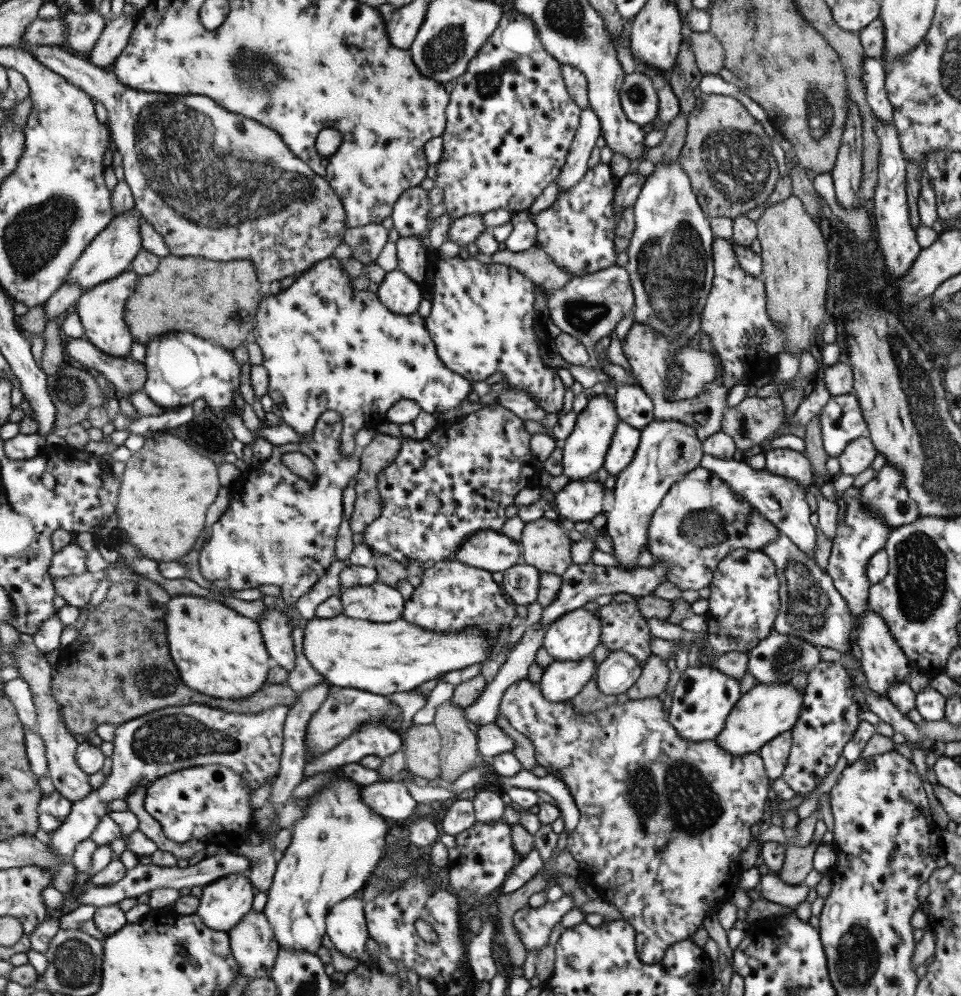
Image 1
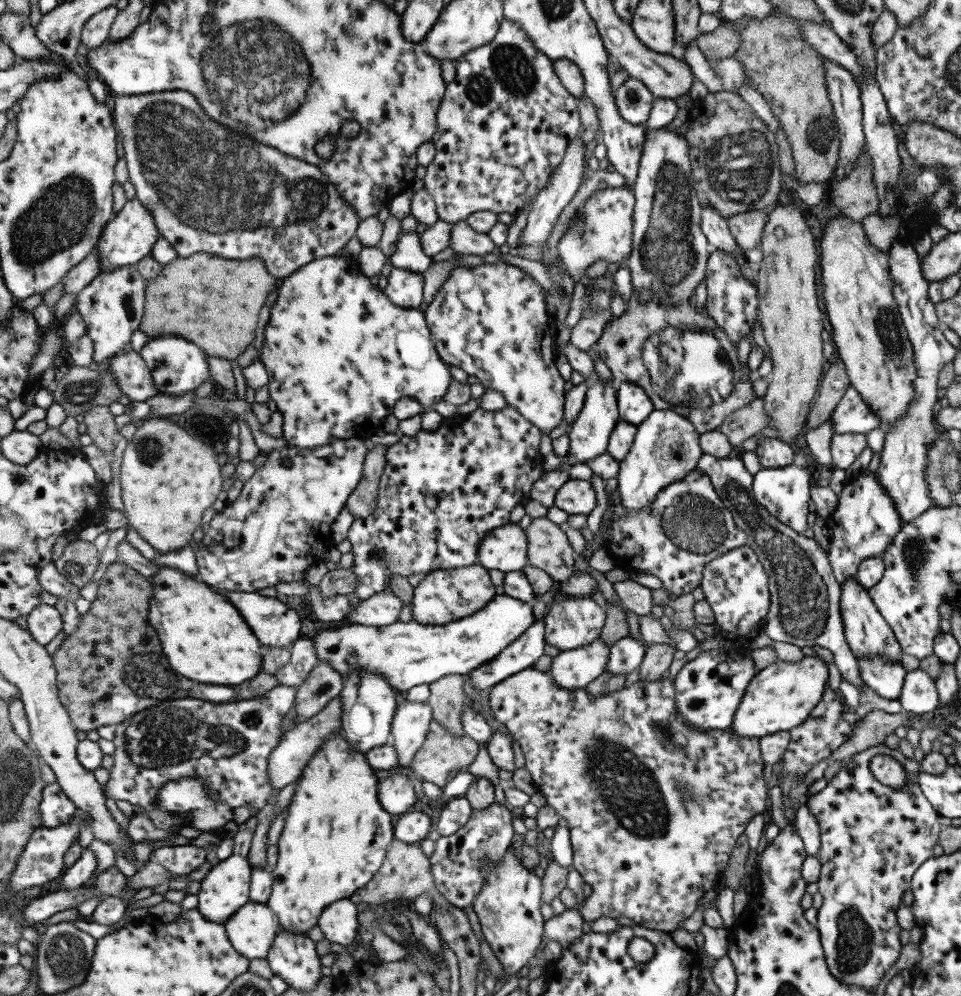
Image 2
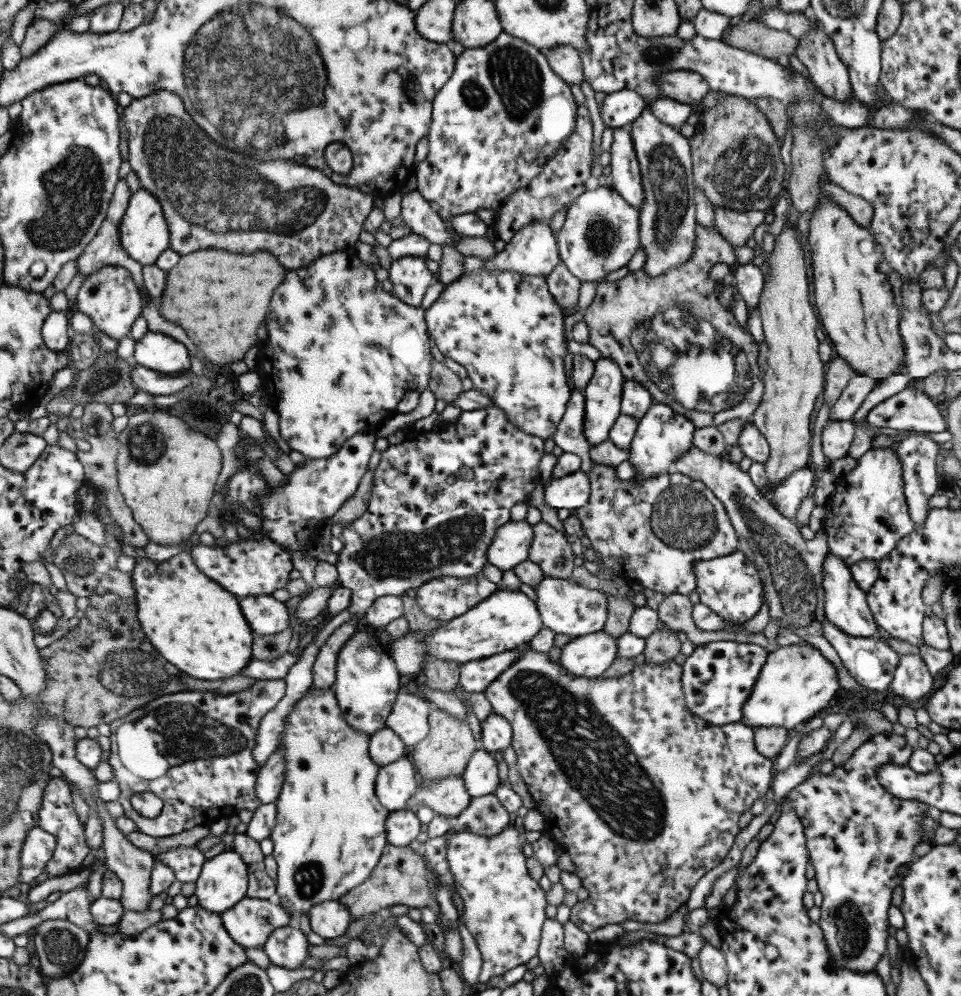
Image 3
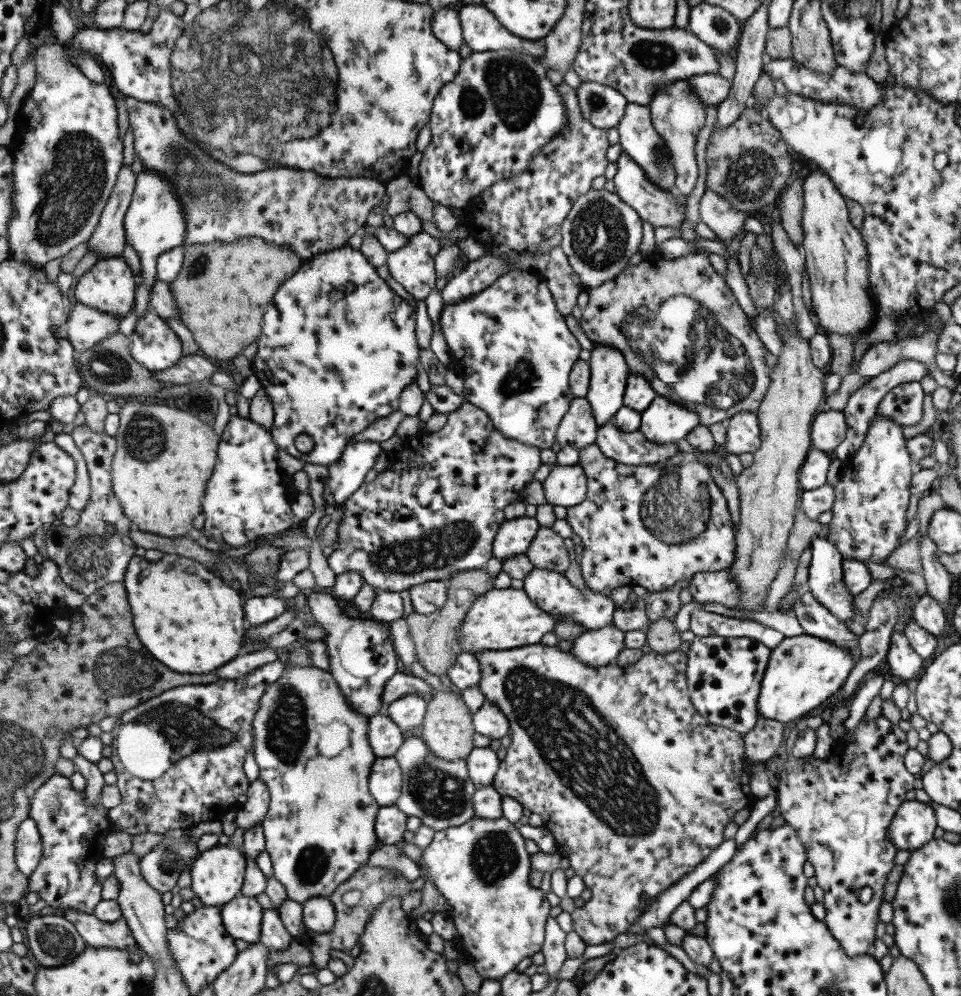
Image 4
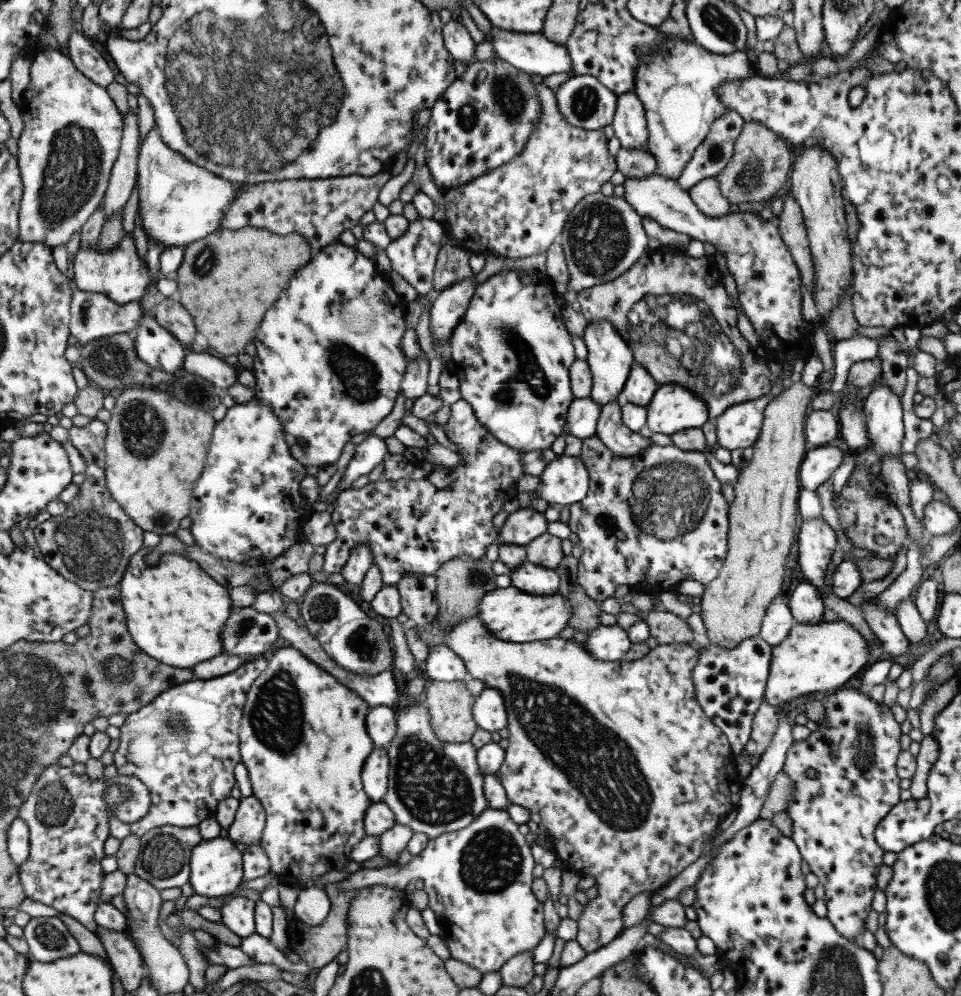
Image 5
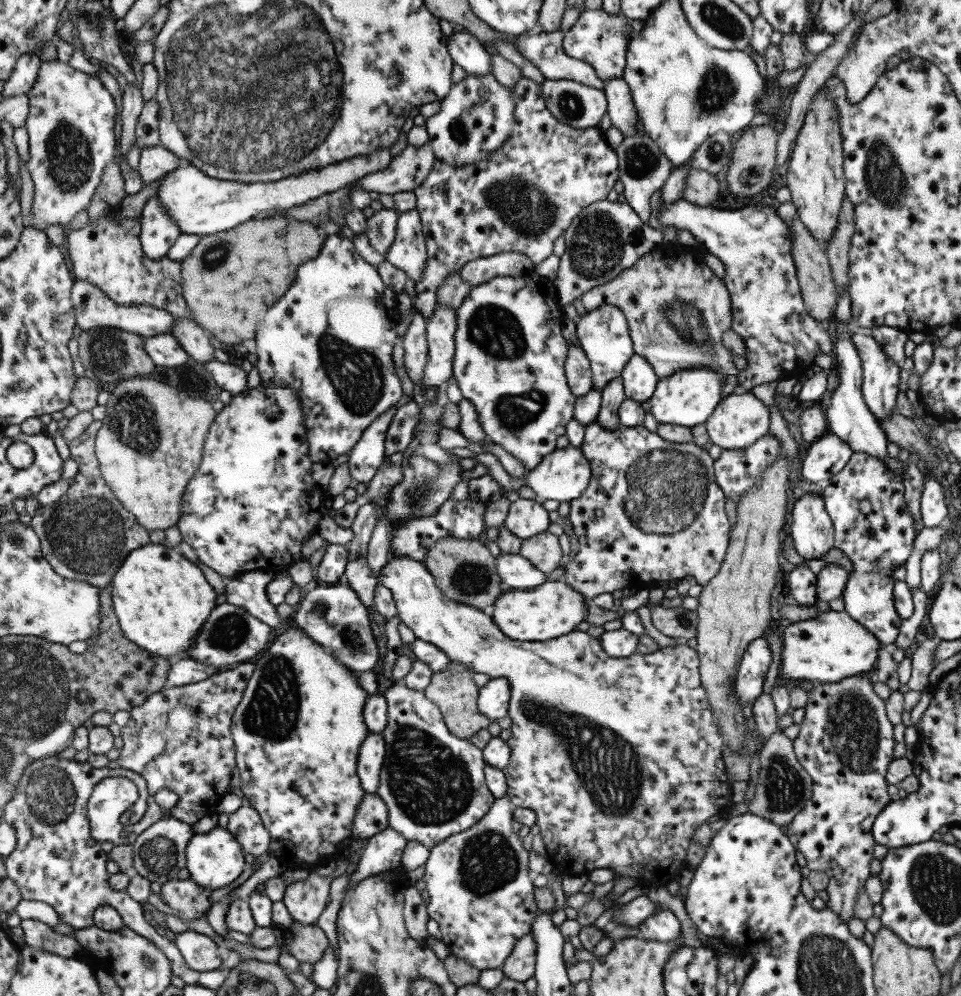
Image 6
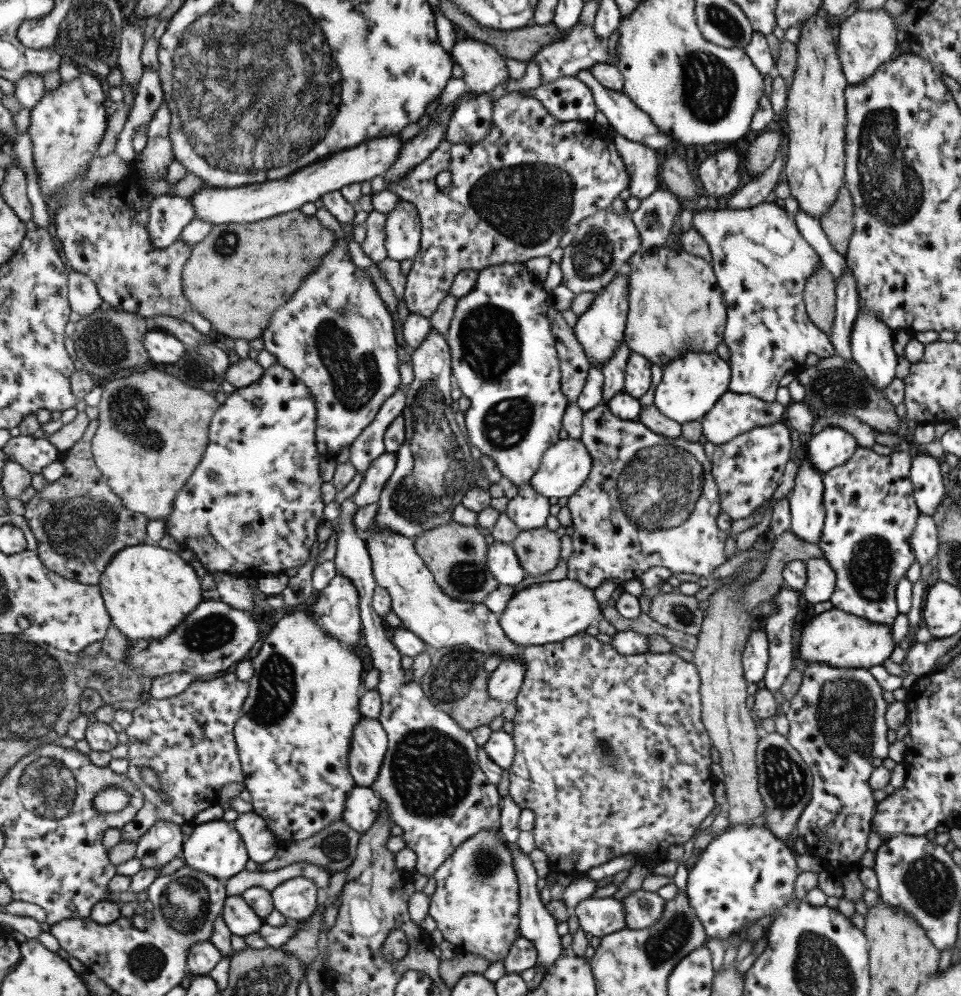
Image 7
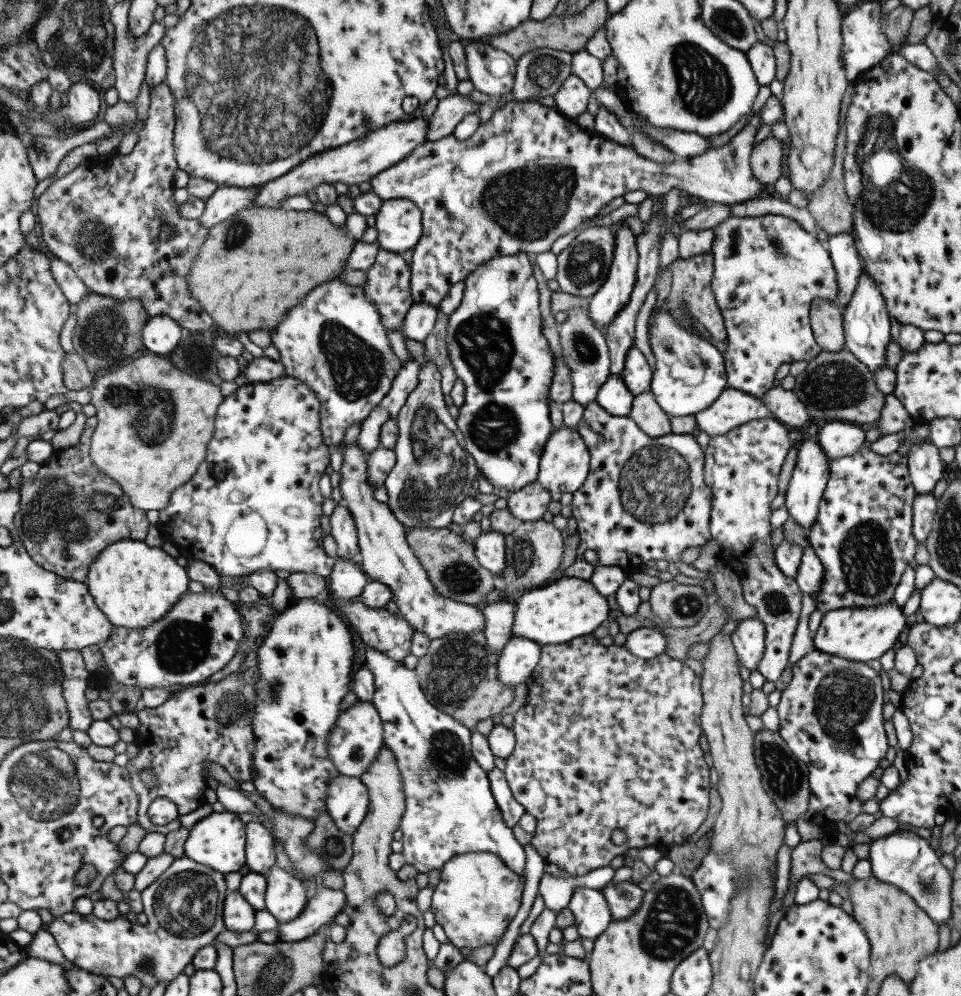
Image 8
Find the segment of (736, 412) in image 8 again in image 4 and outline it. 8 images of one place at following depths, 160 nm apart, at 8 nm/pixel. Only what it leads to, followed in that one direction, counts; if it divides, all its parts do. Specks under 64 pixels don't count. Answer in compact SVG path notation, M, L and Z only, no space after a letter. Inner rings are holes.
M741 411L726 420L724 451L752 455L759 448L760 430L754 412Z

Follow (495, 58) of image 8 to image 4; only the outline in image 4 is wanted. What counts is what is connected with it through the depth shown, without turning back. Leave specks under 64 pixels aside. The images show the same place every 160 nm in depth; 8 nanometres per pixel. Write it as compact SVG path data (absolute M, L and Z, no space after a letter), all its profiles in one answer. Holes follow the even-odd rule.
M446 6L436 12L433 19L433 30L448 48L461 50L465 46L464 28L457 6Z

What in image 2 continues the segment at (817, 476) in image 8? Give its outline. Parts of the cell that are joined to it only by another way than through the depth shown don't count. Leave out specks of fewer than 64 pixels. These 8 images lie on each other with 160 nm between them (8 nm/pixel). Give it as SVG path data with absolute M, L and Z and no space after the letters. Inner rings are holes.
M845 579L840 584L839 616L841 616L846 643L855 658L875 658L875 656L879 656L883 660L899 664L901 648L895 640L893 631L879 614L866 589L856 580Z

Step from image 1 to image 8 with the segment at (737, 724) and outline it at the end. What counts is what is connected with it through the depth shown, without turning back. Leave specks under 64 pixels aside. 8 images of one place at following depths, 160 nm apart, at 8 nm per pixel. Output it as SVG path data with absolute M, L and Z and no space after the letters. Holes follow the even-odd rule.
M893 600L877 606L829 610L822 614L817 630L813 632L812 645L815 650L819 650L823 654L831 654L831 656L845 658L845 660L853 662L865 663L869 660L878 660L883 656L885 650L890 650L891 646L895 644L897 635L907 624L905 617L901 607Z

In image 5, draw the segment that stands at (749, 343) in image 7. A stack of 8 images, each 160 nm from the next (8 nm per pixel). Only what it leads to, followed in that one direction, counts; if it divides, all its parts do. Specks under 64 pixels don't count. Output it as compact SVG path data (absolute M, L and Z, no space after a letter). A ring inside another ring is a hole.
M654 173L653 175L645 176L645 178L641 179L627 179L623 181L621 184L624 189L623 200L635 210L636 214L643 218L643 216L647 216L653 222L657 222L659 226L662 226L666 229L671 229L673 232L677 232L678 234L685 234L687 237L694 239L695 241L699 241L701 243L709 243L712 244L717 251L721 251L723 255L725 255L726 264L728 273L733 277L735 283L735 290L737 293L737 302L739 303L739 310L747 317L747 320L751 323L754 332L756 333L757 338L759 339L759 344L763 346L766 356L769 356L772 360L778 361L782 363L793 363L794 360L807 360L809 353L812 351L812 336L813 336L813 328L814 325L810 325L809 327L805 325L805 321L801 319L801 293L799 293L800 287L800 279L797 267L795 263L790 258L789 252L787 248L784 246L781 241L780 235L778 234L778 227L773 221L764 221L759 220L759 216L753 213L739 213L739 214L727 214L727 216L723 216L723 218L707 218L705 214L701 214L699 210L693 205L689 194L686 191L683 191L677 183L674 182L673 179L667 179L662 176Z

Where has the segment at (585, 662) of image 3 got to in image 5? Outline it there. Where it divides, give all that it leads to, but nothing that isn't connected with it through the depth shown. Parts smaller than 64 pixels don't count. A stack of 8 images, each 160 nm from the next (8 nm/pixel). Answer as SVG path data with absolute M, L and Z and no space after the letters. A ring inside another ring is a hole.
M600 624L597 628L587 631L587 639L583 646L593 658L613 662L622 659L629 651L630 643L627 633L616 624Z

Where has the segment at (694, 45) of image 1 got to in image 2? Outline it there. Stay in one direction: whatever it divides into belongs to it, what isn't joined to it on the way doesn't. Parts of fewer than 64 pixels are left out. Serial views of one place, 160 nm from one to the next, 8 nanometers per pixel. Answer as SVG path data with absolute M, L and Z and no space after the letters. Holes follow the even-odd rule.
M722 21L715 30L700 33L696 43L705 60L712 63L717 59L733 55L740 47L740 36L731 25L725 25Z

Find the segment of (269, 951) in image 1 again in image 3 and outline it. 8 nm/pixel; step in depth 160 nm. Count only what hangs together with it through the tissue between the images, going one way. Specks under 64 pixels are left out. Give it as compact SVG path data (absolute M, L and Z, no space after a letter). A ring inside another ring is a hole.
M245 897L222 914L231 938L245 948L263 949L277 928L287 926L291 914L276 900Z

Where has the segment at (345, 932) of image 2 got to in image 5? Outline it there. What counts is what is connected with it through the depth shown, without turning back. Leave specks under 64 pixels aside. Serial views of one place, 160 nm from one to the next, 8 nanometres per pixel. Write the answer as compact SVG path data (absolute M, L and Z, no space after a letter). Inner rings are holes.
M324 886L301 888L293 909L297 919L306 926L321 926L332 912L332 898Z

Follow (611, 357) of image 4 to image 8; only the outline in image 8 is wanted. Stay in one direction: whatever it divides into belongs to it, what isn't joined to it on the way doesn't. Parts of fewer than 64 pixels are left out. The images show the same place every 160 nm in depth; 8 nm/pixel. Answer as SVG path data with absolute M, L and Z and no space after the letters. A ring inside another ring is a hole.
M617 223L615 227L615 250L613 250L613 257L610 262L610 271L607 273L603 284L597 289L597 292L592 294L587 302L587 316L589 316L589 320L601 331L608 324L611 324L617 318L617 314L627 306L627 301L633 288L636 264L638 261L633 232L624 224Z

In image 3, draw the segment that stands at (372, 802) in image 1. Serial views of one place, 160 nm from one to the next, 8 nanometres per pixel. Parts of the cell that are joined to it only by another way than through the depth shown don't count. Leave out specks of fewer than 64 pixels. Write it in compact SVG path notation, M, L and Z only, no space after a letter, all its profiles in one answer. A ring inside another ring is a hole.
M406 757L380 767L376 780L377 797L390 812L408 808L420 783L419 772Z

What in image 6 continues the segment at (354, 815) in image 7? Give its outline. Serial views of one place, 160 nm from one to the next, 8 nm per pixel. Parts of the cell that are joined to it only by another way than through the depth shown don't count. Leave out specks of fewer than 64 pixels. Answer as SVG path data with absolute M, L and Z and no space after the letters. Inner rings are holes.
M369 794L357 809L352 826L352 836L355 839L368 840L372 836L390 827L390 812L388 804L378 794Z

